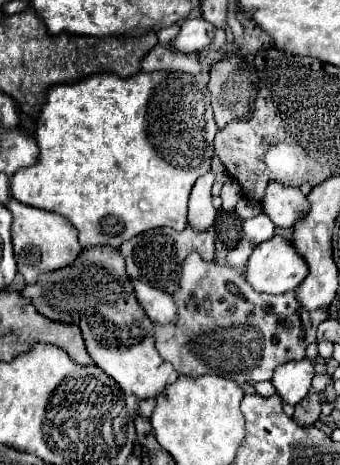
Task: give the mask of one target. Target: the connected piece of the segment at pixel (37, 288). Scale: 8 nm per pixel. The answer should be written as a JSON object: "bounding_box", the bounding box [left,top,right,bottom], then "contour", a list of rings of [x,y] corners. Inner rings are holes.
{"bounding_box":[19,245,179,399],"contour":[[[99,245],[99,247],[83,249],[71,265],[51,271],[51,273],[41,273],[37,283],[25,285],[19,291],[19,295],[23,299],[29,299],[31,305],[43,317],[57,321],[57,323],[75,323],[83,333],[87,351],[89,351],[91,359],[95,361],[95,365],[101,367],[103,371],[107,371],[109,377],[113,377],[125,393],[131,393],[137,399],[151,399],[151,397],[161,395],[163,389],[179,377],[175,367],[171,363],[163,361],[155,349],[153,321],[147,317],[147,313],[139,305],[139,301],[135,303],[135,289],[131,285],[131,277],[125,271],[125,259],[121,257],[121,253],[115,247]]]}

